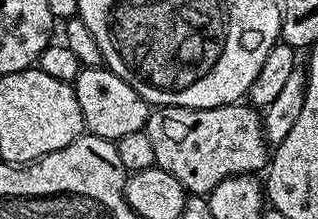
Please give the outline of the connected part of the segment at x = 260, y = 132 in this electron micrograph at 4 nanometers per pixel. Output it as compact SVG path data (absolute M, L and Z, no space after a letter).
M233 104L230 106L219 106L218 108L182 108L181 106L161 106L153 109L148 115L148 124L146 127L150 136L150 144L154 148L154 160L160 169L170 172L170 176L174 176L174 180L178 180L178 184L184 186L185 191L192 196L207 196L211 193L216 185L222 183L230 177L238 174L255 175L257 172L263 171L270 161L270 146L265 141L264 124L262 114L257 107L251 104Z

